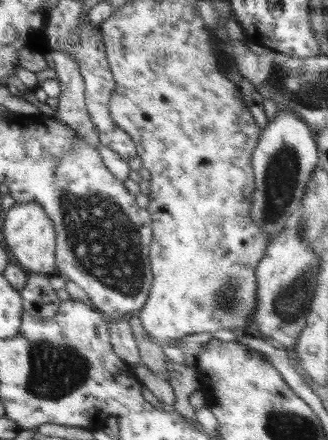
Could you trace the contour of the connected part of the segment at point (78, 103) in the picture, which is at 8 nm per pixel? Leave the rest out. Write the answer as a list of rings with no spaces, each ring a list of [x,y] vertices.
[[[45,51],[47,67],[57,73],[60,83],[59,106],[55,110],[54,118],[68,125],[76,135],[82,136],[85,143],[89,143],[96,150],[100,147],[100,131],[95,127],[84,102],[84,81],[79,73],[78,63],[67,52]]]

